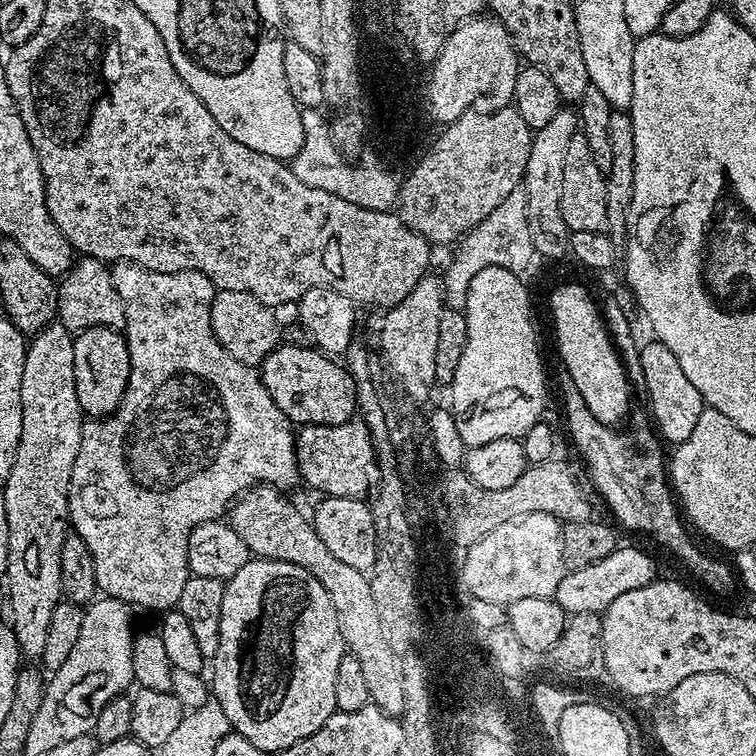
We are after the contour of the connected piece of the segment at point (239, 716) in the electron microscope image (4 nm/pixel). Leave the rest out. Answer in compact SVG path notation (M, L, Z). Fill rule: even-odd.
M249 559L248 564L242 566L242 570L227 581L220 623L220 650L218 653L220 677L217 678L216 684L214 680L214 696L219 703L223 704L224 711L228 714L228 720L239 736L245 736L251 744L258 746L258 750L266 750L270 754L279 754L282 750L286 750L290 746L302 742L310 734L314 734L334 715L337 711L338 672L346 655L346 641L344 639L344 629L340 627L340 616L336 612L331 594L310 570L306 570L300 564L291 564L281 560Z

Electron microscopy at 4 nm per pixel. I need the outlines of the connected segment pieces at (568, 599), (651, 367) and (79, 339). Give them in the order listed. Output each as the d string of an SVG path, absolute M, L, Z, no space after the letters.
M617 547L606 558L602 558L593 564L581 563L580 568L576 568L565 573L562 582L559 583L555 599L569 613L577 612L598 612L603 614L622 594L627 594L630 590L638 590L640 586L646 586L657 579L656 564L652 561L652 556L648 552L643 552L640 548Z
M655 338L639 349L640 372L644 375L644 388L648 391L648 404L652 407L652 416L660 427L659 435L672 446L682 443L690 434L694 434L694 426L698 426L698 418L702 418L705 403L699 389L683 369L682 362L674 356L674 350Z
M106 326L83 329L76 336L74 356L78 396L85 413L92 418L103 418L118 411L121 402L124 401L124 396L128 392L128 383L132 378L132 352L128 348L127 335L120 328L107 328Z

